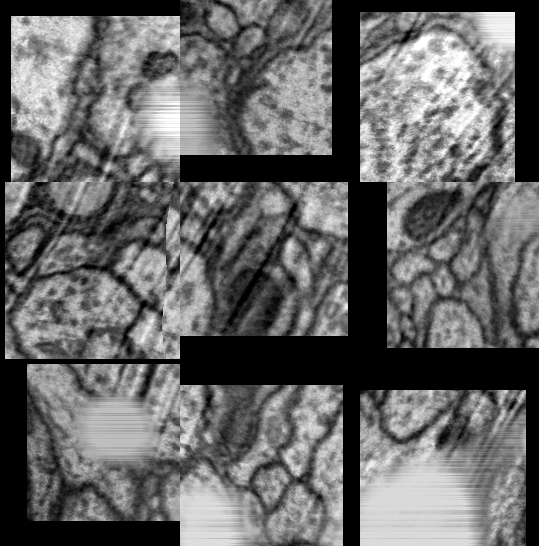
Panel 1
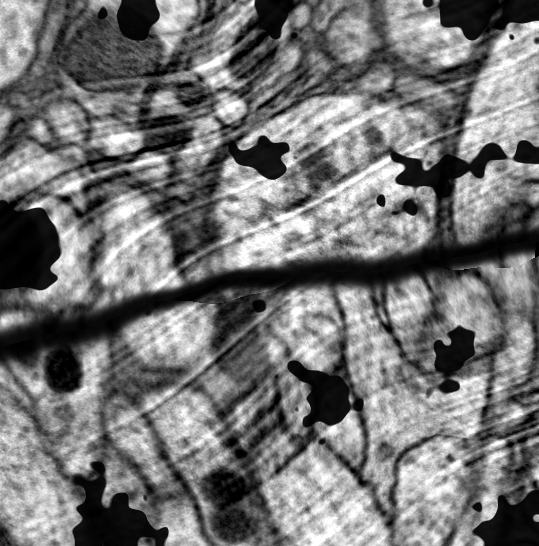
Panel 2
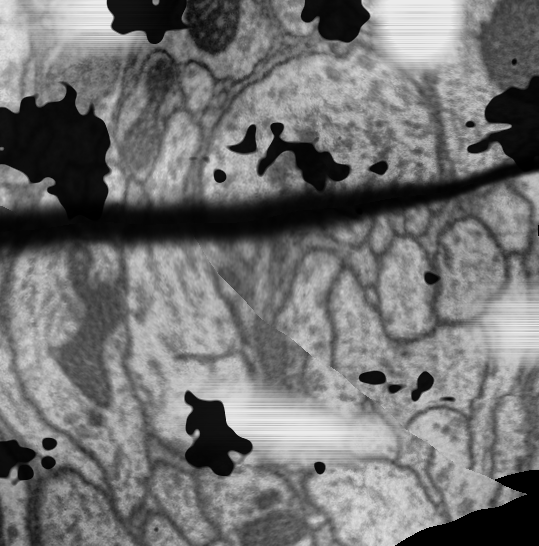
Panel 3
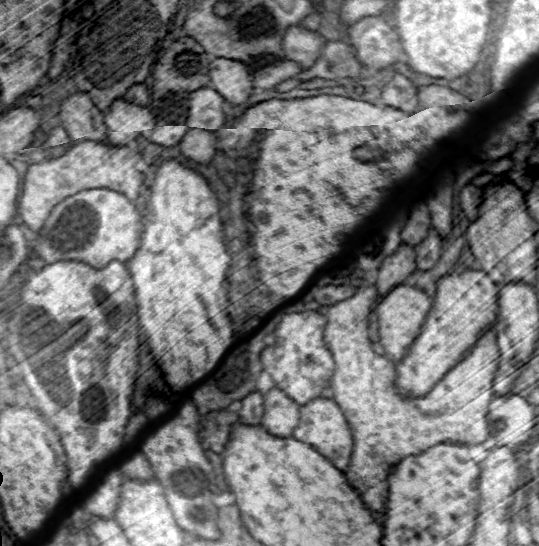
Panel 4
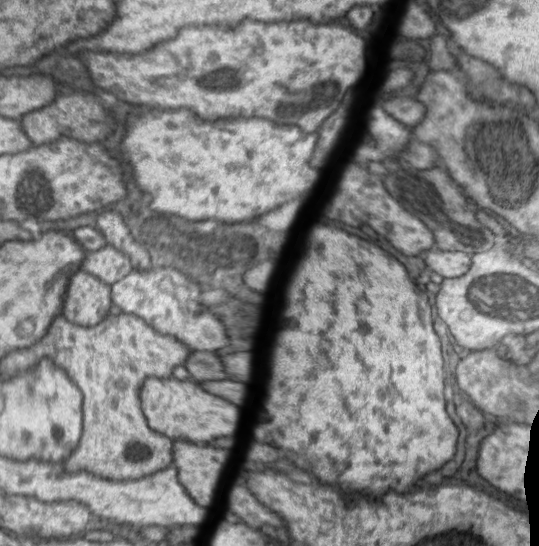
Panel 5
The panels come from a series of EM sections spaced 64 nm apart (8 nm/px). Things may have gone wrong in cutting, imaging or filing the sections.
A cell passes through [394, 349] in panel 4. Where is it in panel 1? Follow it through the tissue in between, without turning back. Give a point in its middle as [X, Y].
[417, 394]

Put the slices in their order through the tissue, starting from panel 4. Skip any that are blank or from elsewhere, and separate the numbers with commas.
4, 2, 3, 5, 1

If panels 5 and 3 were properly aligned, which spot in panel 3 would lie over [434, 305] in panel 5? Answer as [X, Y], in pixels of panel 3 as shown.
[245, 86]

